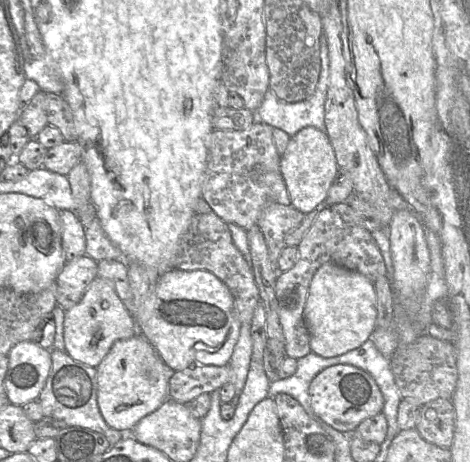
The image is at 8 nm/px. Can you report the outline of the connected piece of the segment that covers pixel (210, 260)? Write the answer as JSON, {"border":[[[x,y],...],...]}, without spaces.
{"border":[[[213,211],[197,214],[183,241],[176,268],[181,271],[208,271],[220,279],[230,290],[241,324],[251,324],[260,302],[259,289],[250,264],[236,248],[228,224]]]}

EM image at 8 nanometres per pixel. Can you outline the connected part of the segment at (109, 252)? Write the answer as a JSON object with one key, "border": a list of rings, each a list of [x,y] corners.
{"border":[[[98,219],[85,227],[86,256],[98,261],[116,260],[126,265],[127,259],[121,250],[105,234]]]}

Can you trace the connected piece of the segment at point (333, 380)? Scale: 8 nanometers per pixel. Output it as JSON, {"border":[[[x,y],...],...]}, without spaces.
{"border":[[[334,365],[318,373],[309,386],[311,407],[321,421],[340,432],[355,432],[366,418],[382,412],[384,399],[374,379],[351,365]]]}

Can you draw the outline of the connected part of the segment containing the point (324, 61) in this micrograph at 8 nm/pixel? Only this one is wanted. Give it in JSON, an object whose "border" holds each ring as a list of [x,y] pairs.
{"border":[[[323,33],[320,38],[320,60],[321,69],[319,79],[313,95],[301,102],[288,103],[279,99],[274,92],[269,89],[263,98],[259,108],[255,111],[256,120],[268,124],[272,127],[281,129],[289,136],[294,136],[297,132],[305,127],[314,127],[320,131],[326,132],[325,126],[325,102],[327,98],[329,79],[330,79],[330,59],[328,42],[326,35]]]}

